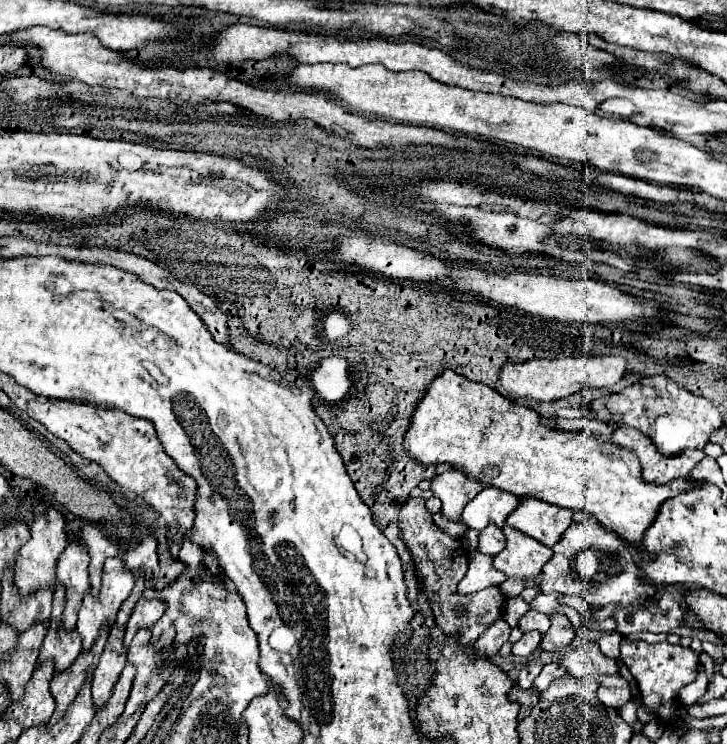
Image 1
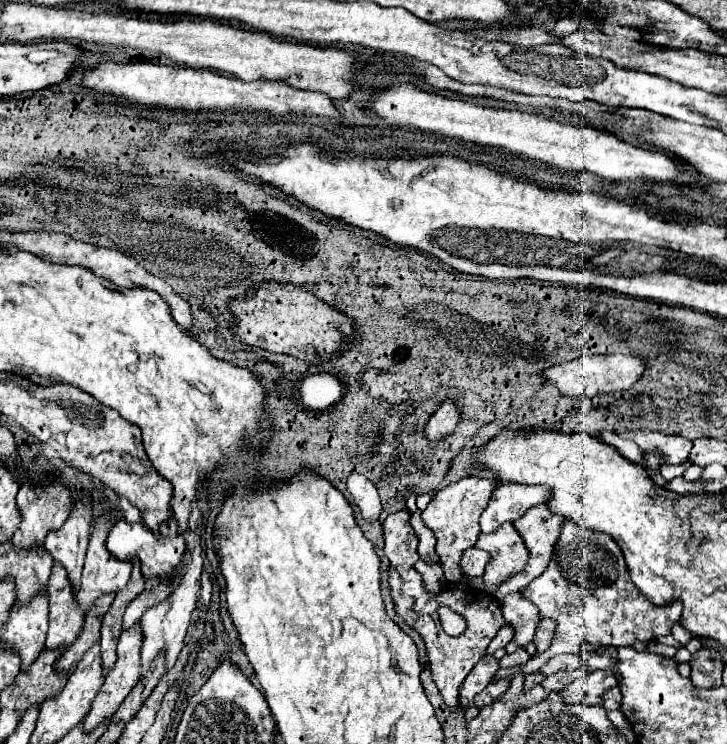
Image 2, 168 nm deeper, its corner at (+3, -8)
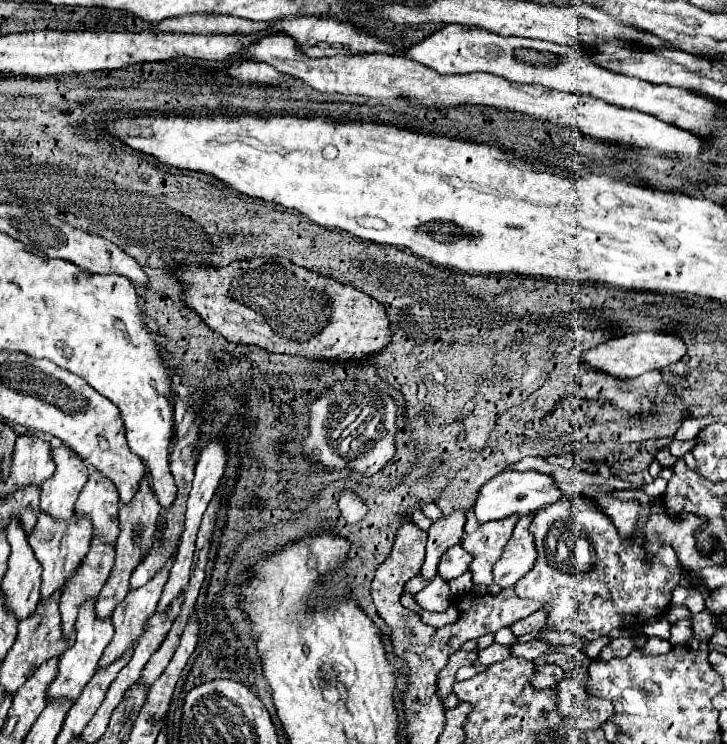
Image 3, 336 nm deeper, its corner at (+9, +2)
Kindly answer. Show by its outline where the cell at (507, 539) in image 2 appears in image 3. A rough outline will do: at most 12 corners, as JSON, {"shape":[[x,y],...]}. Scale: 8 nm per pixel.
{"shape":[[518,517],[482,523],[462,539],[474,583],[492,583],[492,565]]}

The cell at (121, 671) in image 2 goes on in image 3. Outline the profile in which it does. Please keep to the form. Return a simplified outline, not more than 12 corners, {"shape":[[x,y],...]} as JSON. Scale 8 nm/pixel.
{"shape":[[174,555],[152,581],[130,591],[114,609],[116,633],[100,669],[140,641],[144,621],[156,611]]}

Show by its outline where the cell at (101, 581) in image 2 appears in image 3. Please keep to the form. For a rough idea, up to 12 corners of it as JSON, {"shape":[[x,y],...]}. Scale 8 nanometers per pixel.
{"shape":[[102,473],[88,477],[76,513],[114,543],[118,491]]}

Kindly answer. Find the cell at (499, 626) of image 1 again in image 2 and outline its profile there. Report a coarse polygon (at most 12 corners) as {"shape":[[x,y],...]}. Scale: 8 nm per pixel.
{"shape":[[484,655],[460,687],[460,701],[474,697],[492,681],[500,663]]}

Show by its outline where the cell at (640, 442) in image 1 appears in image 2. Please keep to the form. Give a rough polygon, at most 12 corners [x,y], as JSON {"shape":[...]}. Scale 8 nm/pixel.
{"shape":[[660,451],[642,453],[648,475],[658,475],[666,463]]}

